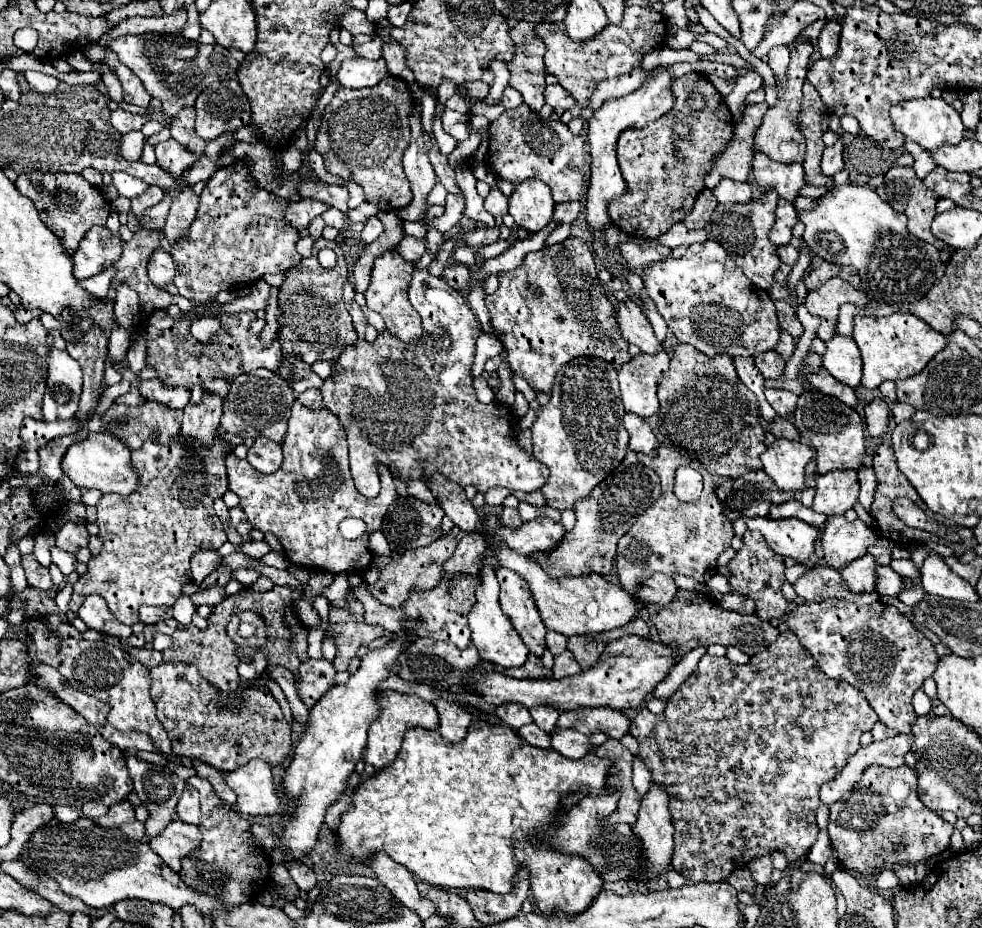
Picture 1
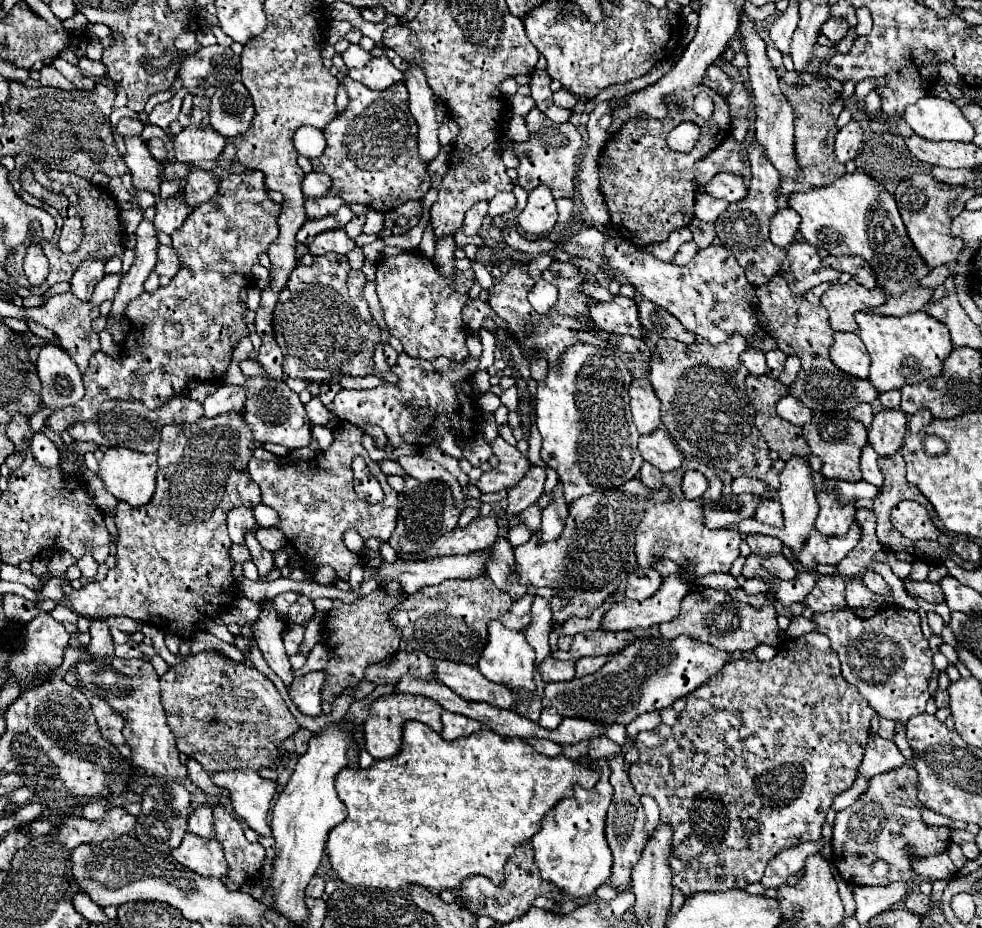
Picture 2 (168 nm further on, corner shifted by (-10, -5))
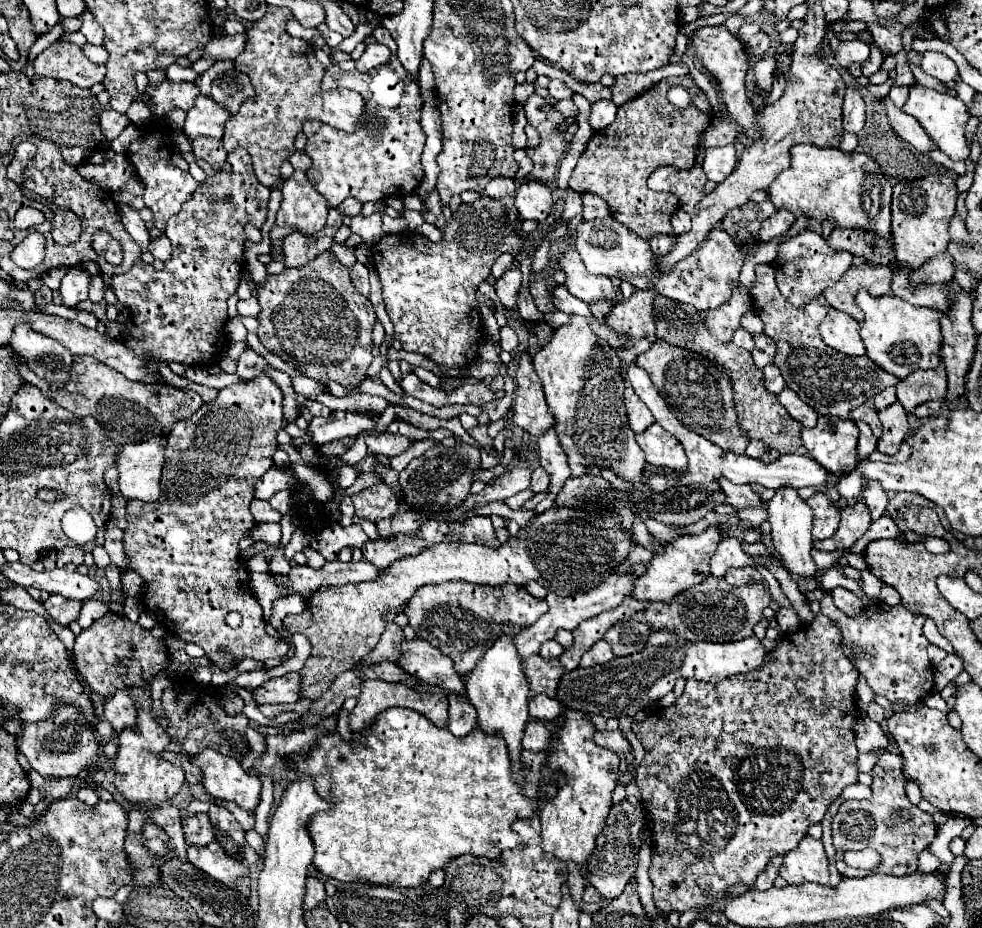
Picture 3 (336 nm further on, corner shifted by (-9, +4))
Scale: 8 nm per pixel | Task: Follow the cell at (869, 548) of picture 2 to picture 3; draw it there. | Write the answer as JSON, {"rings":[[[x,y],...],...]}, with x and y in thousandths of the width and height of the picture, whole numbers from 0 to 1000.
{"rings":[[[888,518],[884,523],[884,527],[880,529],[880,542],[886,546],[886,553],[888,553],[888,559],[896,559],[902,551],[902,544],[904,544],[904,533],[902,529],[896,525],[896,520]]]}

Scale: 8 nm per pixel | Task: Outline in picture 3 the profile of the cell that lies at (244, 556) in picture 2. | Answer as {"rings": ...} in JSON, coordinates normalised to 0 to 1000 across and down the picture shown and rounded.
{"rings":[[[267,564],[267,566],[261,566],[253,574],[253,579],[257,579],[259,583],[271,583],[273,587],[283,587],[285,579],[287,579],[285,564]]]}

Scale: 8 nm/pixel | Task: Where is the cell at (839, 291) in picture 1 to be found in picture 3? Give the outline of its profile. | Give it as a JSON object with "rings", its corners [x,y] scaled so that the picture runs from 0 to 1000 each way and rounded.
{"rings":[[[880,283],[874,288],[866,288],[847,311],[839,314],[839,320],[849,333],[855,333],[868,339],[872,346],[878,346],[876,331],[870,324],[872,316],[876,311],[884,311],[892,320],[904,318],[906,305],[908,305],[908,288]]]}

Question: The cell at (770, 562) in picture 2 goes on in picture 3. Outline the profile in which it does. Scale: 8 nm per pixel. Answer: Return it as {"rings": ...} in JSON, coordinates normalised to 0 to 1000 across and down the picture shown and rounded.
{"rings":[[[737,579],[731,587],[729,598],[723,605],[723,617],[727,622],[735,622],[741,613],[745,611],[758,611],[758,609],[770,609],[770,607],[780,607],[782,600],[762,600],[756,589],[754,583],[749,579]]]}

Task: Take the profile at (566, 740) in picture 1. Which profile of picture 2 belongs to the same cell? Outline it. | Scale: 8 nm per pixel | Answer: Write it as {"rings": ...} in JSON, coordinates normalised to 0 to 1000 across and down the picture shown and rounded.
{"rings":[[[608,793],[600,800],[600,819],[612,819],[612,817],[622,817],[632,810],[632,804],[622,800],[618,793]]]}

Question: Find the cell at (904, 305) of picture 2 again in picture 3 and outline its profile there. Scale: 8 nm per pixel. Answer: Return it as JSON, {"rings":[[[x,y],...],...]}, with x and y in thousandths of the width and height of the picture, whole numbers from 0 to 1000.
{"rings":[[[965,270],[951,275],[937,290],[929,292],[927,303],[935,305],[965,305],[971,298],[971,279]]]}

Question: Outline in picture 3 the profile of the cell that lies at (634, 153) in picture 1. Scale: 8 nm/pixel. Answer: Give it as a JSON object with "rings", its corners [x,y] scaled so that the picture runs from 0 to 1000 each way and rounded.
{"rings":[[[682,83],[656,98],[652,105],[631,113],[625,133],[603,145],[578,193],[578,202],[587,208],[611,210],[619,219],[623,234],[654,258],[662,258],[670,251],[686,253],[682,234],[692,223],[688,210],[660,204],[660,189],[676,178],[705,182],[709,176],[711,150],[723,135],[723,124],[711,120],[709,113],[690,117],[680,109],[678,102],[684,92],[701,94],[705,105],[711,102],[711,94],[705,83]]]}

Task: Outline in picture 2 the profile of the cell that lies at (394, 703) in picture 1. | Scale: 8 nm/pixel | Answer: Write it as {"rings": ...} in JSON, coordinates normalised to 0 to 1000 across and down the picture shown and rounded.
{"rings":[[[394,748],[394,750],[388,750],[378,759],[378,772],[370,780],[372,808],[382,819],[400,817],[400,815],[404,815],[404,797],[408,797],[408,793],[410,793],[412,778],[427,776],[427,778],[435,780],[437,784],[441,784],[443,789],[449,789],[451,787],[449,767],[451,767],[451,763],[445,756],[437,754],[437,752],[429,752],[429,750],[421,750],[421,748]]]}

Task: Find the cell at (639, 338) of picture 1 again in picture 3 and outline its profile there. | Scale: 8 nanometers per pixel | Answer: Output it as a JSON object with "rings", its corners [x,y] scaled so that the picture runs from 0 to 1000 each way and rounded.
{"rings":[[[580,264],[574,273],[568,275],[568,288],[574,292],[576,296],[576,305],[574,309],[589,322],[603,327],[607,322],[619,322],[621,327],[627,327],[627,318],[625,318],[625,309],[623,303],[619,298],[609,298],[609,296],[601,296],[593,283],[593,279],[589,277],[589,270]]]}

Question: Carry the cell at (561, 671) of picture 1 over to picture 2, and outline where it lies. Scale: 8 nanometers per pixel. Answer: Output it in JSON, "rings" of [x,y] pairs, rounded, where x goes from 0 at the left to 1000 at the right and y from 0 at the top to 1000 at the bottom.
{"rings":[[[602,707],[602,709],[590,709],[588,718],[586,718],[586,728],[594,731],[598,726],[608,724],[620,709],[618,707]]]}

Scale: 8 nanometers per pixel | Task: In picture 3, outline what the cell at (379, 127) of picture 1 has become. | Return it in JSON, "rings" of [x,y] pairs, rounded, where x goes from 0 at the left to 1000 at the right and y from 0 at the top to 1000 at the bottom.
{"rings":[[[399,59],[398,66],[377,79],[348,77],[344,70],[338,70],[328,85],[328,92],[358,94],[373,107],[375,115],[375,128],[371,128],[371,137],[363,143],[342,141],[326,130],[312,130],[310,135],[314,148],[310,165],[318,171],[318,182],[312,186],[320,202],[334,214],[336,223],[344,223],[352,212],[360,212],[367,219],[413,212],[426,204],[432,191],[428,176],[432,161],[432,141],[428,137],[428,94],[426,87],[411,77],[404,59]]]}

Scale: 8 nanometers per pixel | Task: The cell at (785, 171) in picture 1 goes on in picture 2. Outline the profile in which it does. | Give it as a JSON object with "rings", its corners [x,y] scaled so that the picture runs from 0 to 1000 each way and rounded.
{"rings":[[[755,11],[753,15],[753,30],[751,30],[753,43],[759,47],[759,58],[763,63],[763,88],[765,88],[765,97],[767,97],[767,114],[771,119],[771,127],[769,127],[769,149],[771,153],[779,159],[779,168],[781,172],[793,183],[795,190],[801,192],[812,192],[816,188],[816,179],[812,175],[810,168],[810,144],[808,144],[808,119],[801,110],[801,106],[797,103],[795,95],[793,95],[793,84],[791,84],[791,75],[787,75],[783,60],[779,58],[779,45],[777,41],[771,37],[767,22]]]}

